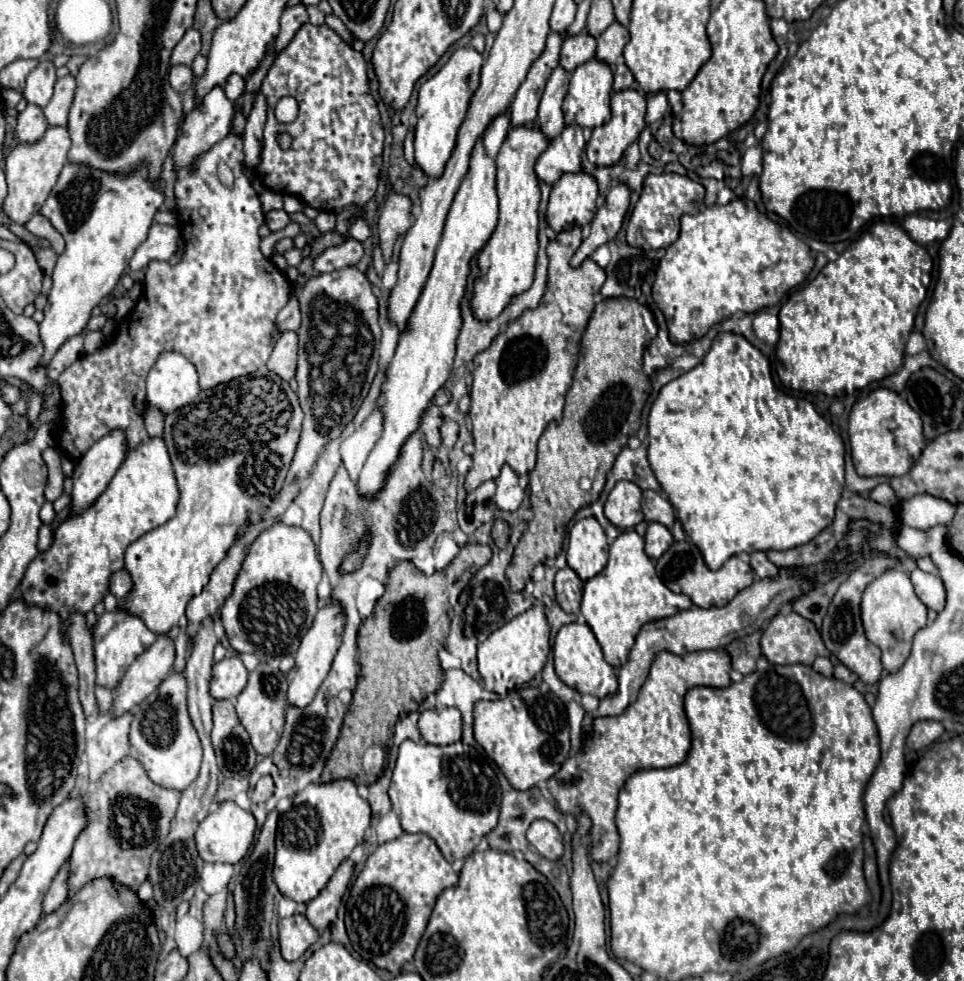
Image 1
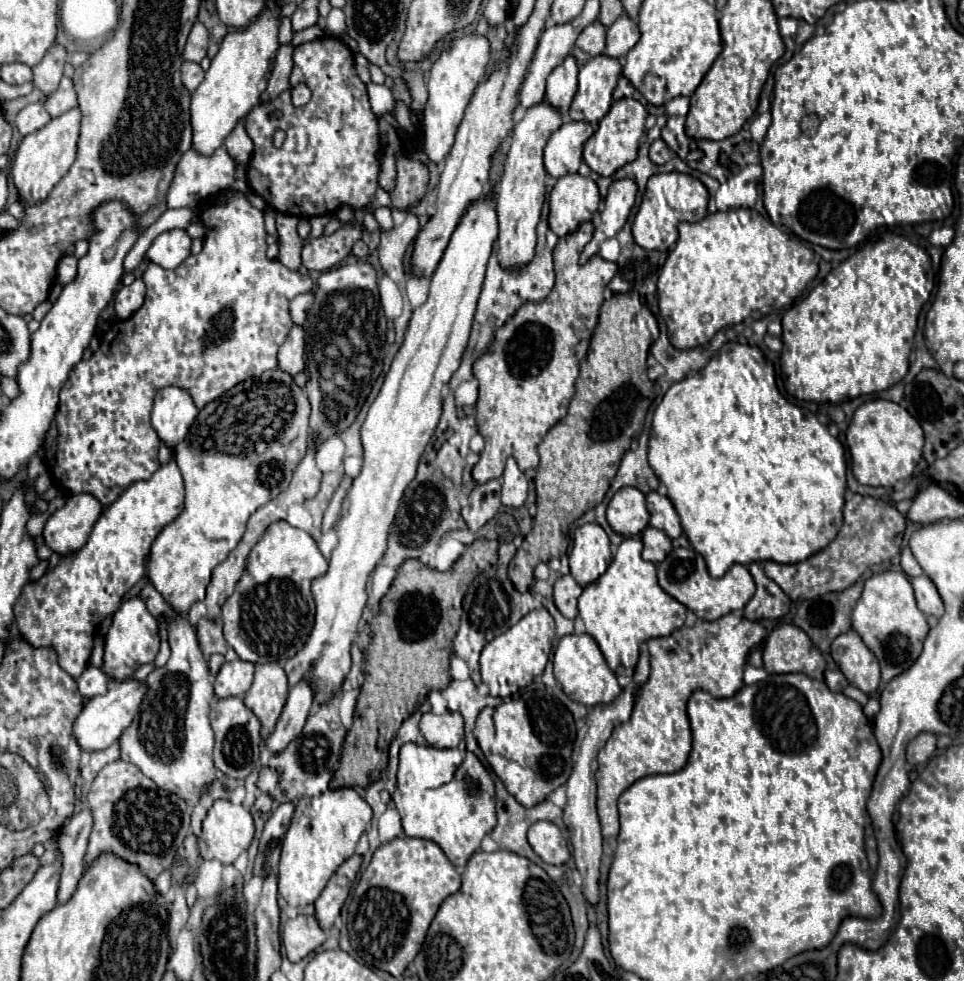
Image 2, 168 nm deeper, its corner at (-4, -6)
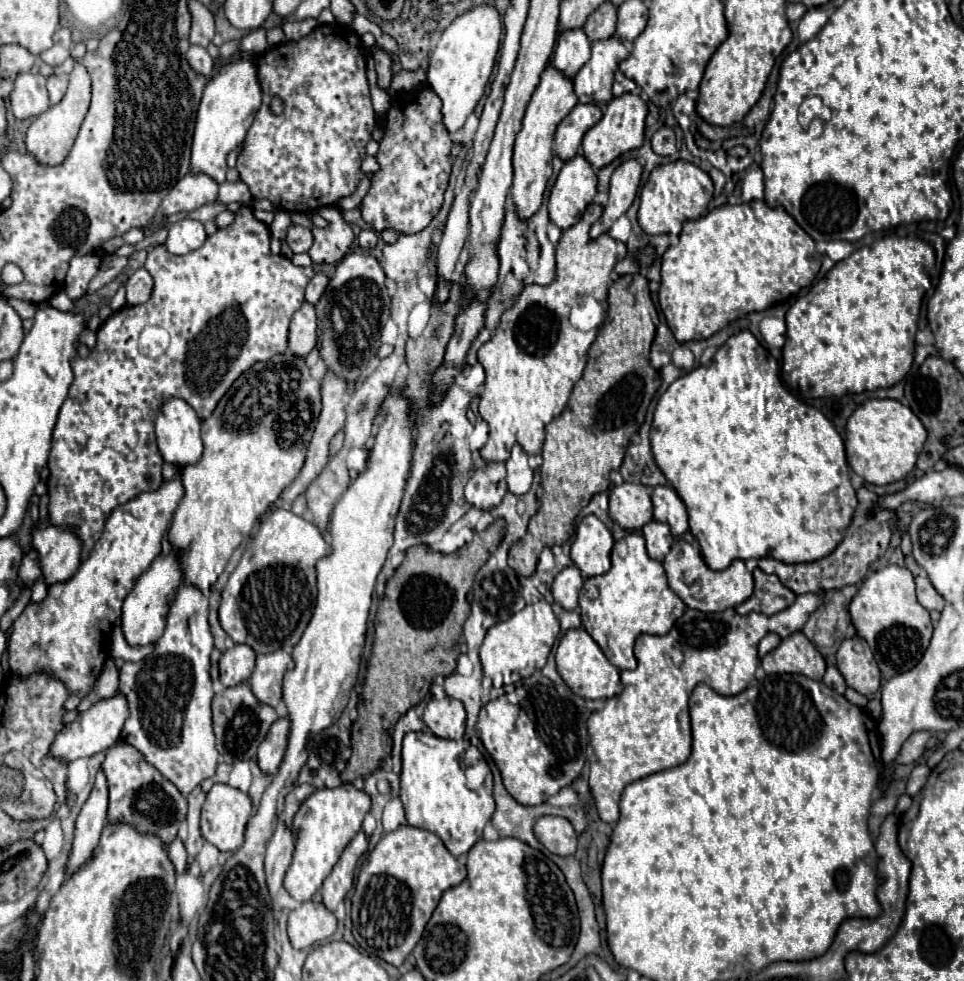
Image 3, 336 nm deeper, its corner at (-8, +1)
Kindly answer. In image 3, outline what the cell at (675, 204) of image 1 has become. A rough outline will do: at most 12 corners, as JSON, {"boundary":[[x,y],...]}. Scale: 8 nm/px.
{"boundary":[[679,159],[655,167],[639,197],[649,235],[679,235],[713,181]]}

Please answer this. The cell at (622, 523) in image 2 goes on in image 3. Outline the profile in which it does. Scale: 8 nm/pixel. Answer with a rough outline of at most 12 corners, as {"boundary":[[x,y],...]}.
{"boundary":[[621,483],[609,493],[609,515],[625,531],[653,519],[645,485]]}

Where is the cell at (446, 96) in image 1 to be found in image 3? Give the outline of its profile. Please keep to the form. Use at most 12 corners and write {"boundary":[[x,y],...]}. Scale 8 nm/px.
{"boundary":[[493,5],[459,15],[429,55],[449,133],[463,127],[501,41]]}

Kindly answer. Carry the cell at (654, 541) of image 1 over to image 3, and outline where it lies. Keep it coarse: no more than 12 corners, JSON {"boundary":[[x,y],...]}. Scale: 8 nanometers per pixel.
{"boundary":[[649,521],[641,529],[651,559],[663,561],[673,535],[667,523]]}

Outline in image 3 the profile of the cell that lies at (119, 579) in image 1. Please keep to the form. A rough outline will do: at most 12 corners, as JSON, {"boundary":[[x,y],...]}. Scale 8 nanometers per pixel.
{"boundary":[[207,597],[125,663],[121,739],[181,793],[213,777]]}

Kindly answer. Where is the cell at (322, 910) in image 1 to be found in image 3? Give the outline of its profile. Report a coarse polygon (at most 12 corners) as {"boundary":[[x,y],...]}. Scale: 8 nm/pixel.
{"boundary":[[359,831],[323,881],[323,905],[331,911],[353,887],[355,867],[369,839]]}

